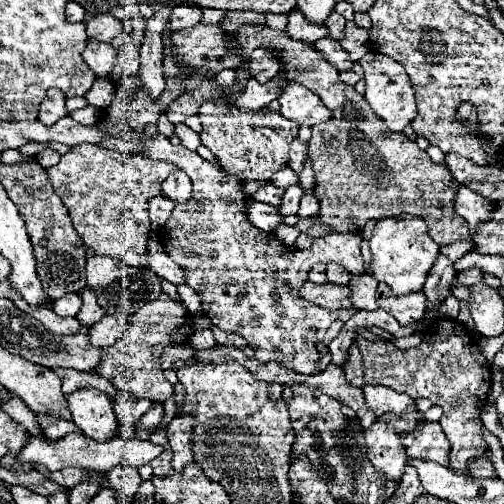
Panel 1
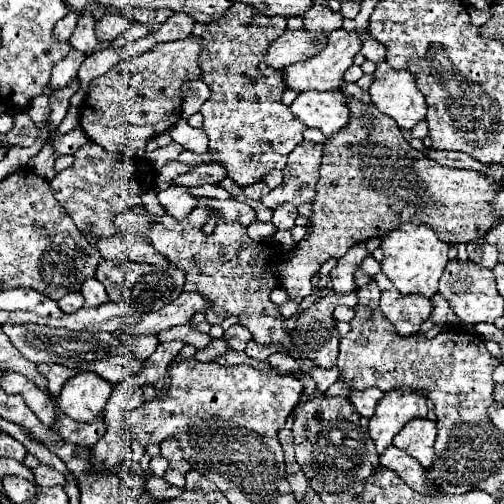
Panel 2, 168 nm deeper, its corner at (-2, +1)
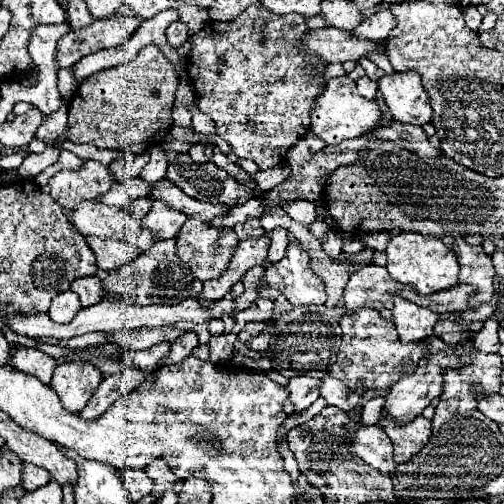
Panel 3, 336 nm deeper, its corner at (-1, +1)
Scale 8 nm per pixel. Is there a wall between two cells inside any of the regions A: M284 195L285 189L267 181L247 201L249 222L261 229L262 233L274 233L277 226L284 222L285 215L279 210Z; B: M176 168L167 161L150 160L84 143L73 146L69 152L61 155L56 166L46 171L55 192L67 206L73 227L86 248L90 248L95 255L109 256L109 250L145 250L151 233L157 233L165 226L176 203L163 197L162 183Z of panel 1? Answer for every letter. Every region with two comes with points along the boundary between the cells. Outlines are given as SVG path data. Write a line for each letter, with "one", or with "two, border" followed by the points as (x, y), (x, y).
A: two, border (250, 199), (264, 203), (278, 206)
B: two, border (161, 193), (153, 196), (147, 203), (152, 231)

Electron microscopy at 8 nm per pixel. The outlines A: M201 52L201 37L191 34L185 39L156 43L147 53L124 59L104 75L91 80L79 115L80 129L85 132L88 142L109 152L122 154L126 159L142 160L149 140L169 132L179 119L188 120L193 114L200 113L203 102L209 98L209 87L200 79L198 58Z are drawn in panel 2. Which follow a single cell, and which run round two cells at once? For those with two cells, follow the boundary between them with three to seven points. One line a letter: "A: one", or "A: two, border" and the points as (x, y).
A: two, border (199, 79), (189, 79), (180, 88), (181, 102), (179, 104), (179, 111), (182, 117)

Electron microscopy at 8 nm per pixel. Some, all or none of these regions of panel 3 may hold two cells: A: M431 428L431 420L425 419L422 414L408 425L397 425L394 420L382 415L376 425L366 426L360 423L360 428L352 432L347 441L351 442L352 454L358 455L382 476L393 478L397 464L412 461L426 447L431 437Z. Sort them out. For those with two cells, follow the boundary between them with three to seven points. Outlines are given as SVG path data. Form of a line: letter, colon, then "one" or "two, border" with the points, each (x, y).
A: two, border (376, 424), (389, 439), (392, 446), (392, 458), (397, 463)

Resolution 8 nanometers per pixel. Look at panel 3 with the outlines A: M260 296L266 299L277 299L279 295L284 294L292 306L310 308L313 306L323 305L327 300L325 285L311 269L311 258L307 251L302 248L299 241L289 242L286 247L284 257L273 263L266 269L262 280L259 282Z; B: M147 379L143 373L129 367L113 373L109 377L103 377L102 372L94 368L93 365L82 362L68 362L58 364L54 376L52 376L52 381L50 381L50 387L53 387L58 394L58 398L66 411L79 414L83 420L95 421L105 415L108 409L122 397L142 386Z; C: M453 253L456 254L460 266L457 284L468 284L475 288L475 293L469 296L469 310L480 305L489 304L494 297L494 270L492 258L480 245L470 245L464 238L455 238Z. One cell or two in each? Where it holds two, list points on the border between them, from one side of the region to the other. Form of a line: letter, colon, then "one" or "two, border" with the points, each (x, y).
A: one
B: two, border (103, 377), (91, 396), (79, 414)
C: one

